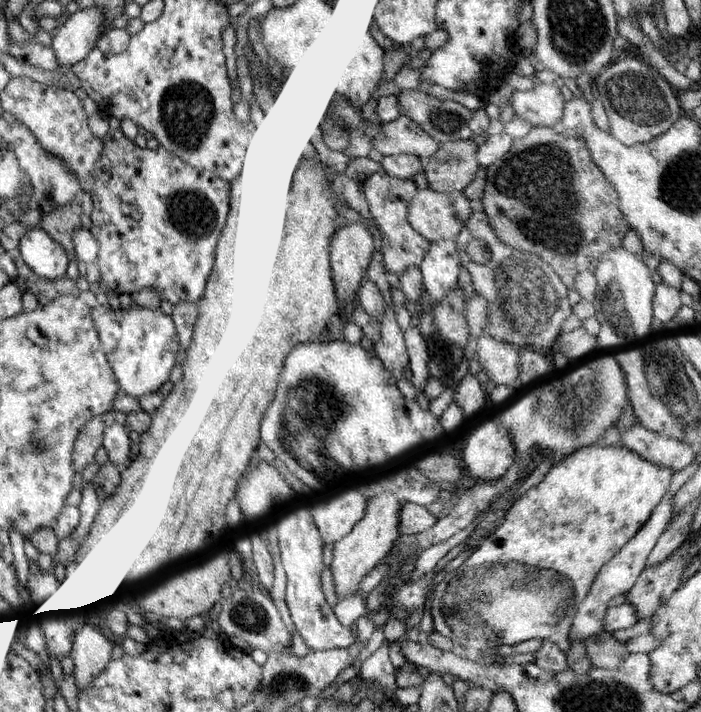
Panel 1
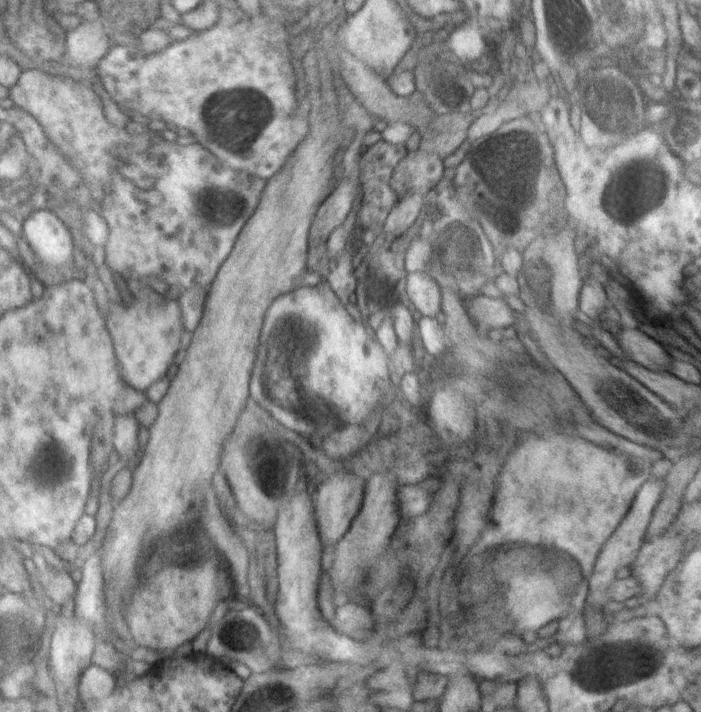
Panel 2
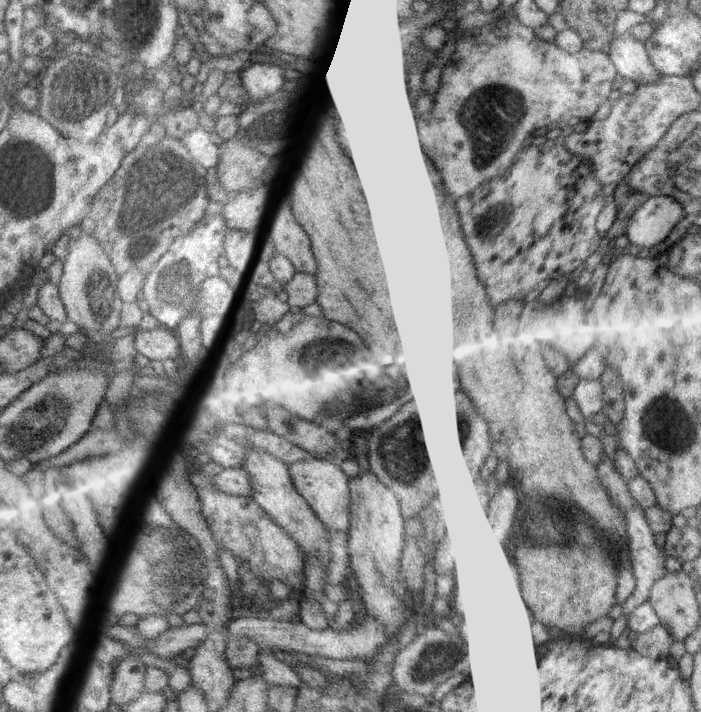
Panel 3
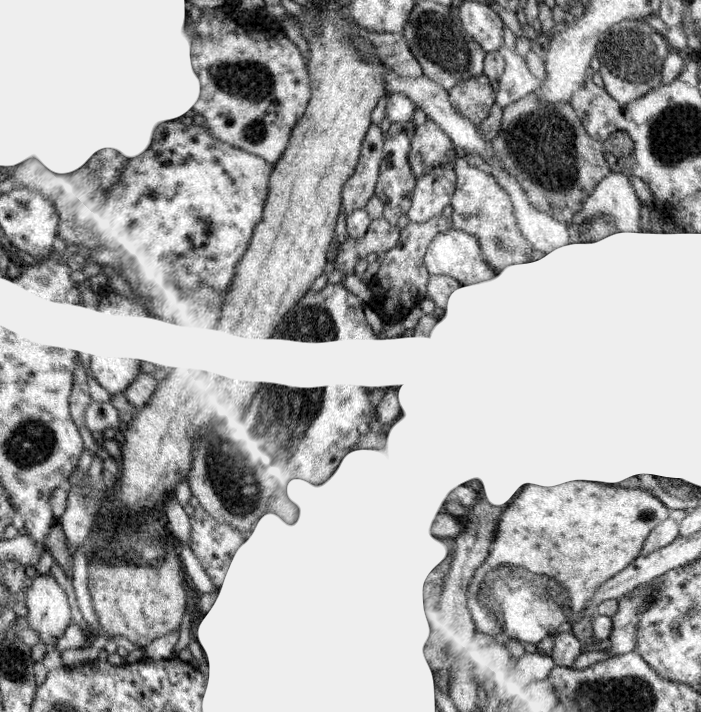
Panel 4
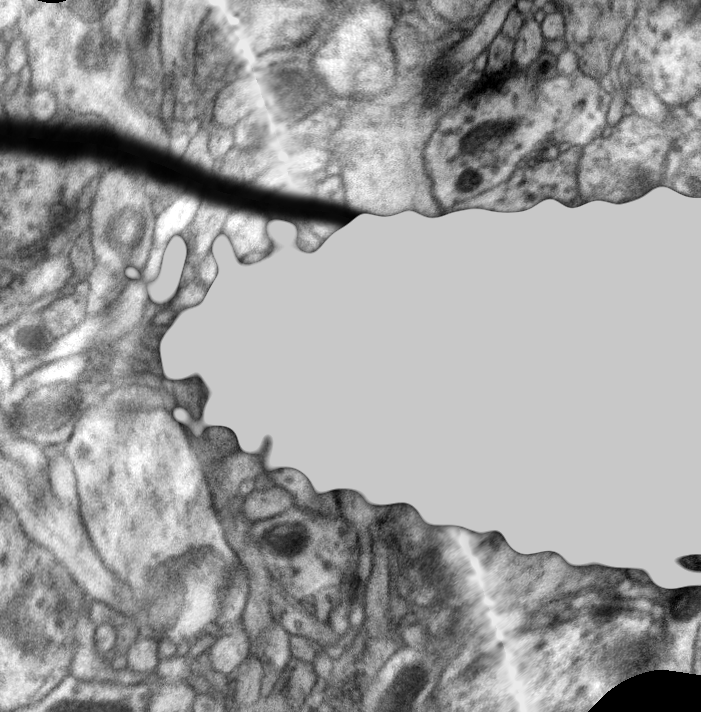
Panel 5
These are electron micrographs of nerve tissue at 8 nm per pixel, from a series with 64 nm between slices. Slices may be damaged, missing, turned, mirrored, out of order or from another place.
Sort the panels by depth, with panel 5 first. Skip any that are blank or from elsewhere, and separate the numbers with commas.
5, 4, 3, 2, 1

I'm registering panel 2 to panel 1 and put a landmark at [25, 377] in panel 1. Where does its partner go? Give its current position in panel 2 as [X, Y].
[36, 383]

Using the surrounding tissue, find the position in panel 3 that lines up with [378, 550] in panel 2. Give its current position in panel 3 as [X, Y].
[285, 532]

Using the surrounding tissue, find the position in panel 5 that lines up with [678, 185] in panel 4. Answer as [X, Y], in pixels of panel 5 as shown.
[55, 191]

